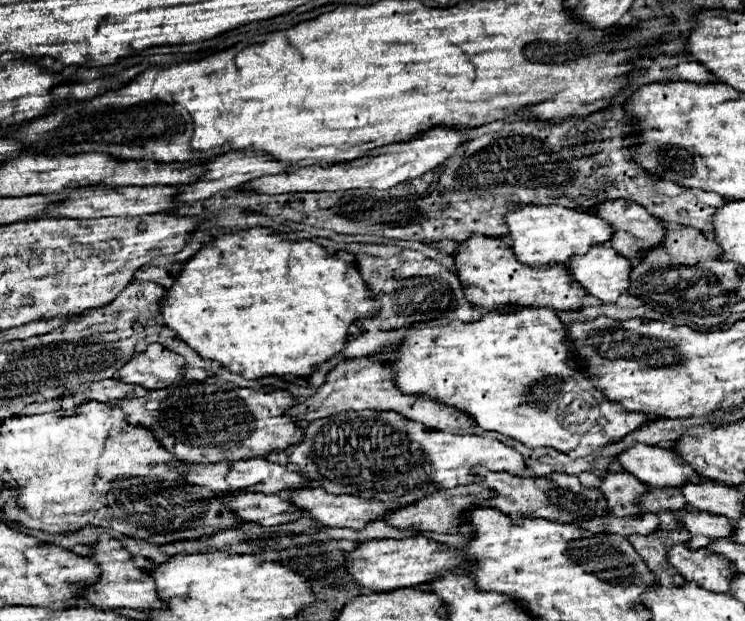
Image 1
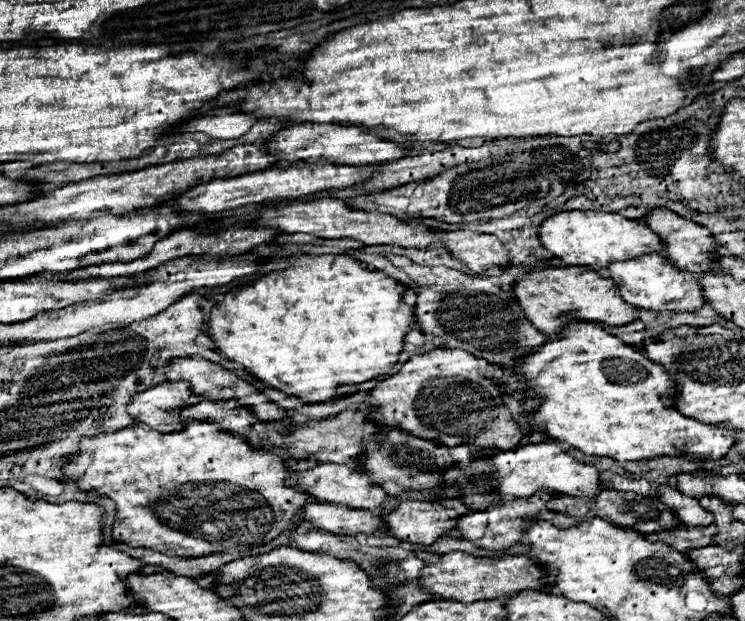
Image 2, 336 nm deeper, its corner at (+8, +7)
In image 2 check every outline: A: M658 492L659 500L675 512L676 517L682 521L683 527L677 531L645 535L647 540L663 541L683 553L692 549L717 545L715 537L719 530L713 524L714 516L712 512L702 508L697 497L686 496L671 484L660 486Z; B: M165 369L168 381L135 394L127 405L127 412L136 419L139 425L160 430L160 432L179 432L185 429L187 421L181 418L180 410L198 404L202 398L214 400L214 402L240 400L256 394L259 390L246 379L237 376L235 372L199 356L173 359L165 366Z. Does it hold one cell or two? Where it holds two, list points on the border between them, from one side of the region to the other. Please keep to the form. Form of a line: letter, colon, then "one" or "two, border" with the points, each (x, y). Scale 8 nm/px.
A: two, border (712, 524), (701, 527), (683, 525)
B: two, border (168, 381), (184, 380), (196, 394), (202, 397)

